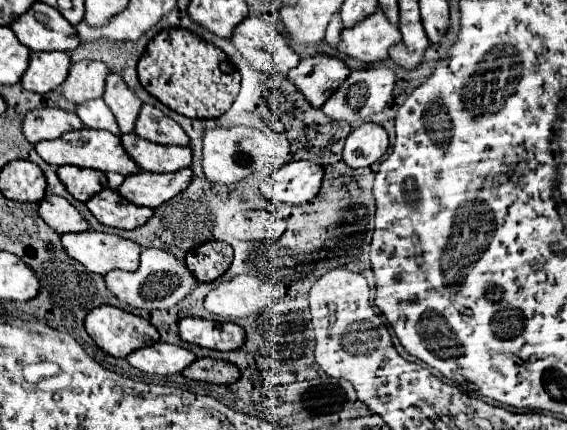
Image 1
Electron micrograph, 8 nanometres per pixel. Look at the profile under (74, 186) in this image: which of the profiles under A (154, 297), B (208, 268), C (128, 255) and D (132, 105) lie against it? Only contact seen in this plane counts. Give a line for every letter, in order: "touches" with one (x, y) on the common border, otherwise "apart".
A: apart
B: apart
C: apart
D: apart

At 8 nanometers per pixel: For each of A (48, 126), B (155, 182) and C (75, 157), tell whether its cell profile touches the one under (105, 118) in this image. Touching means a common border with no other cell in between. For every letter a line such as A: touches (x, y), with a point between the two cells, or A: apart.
A: touches (79, 118)
B: apart
C: touches (102, 129)

